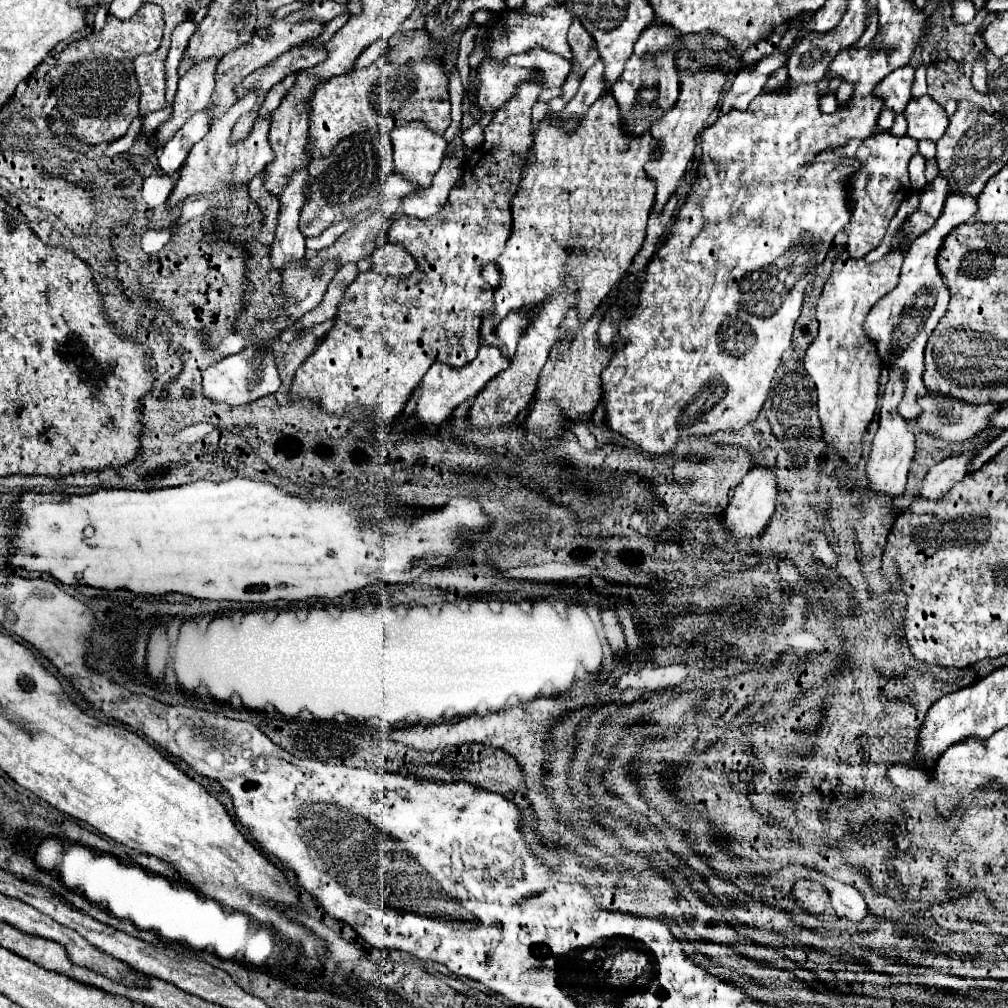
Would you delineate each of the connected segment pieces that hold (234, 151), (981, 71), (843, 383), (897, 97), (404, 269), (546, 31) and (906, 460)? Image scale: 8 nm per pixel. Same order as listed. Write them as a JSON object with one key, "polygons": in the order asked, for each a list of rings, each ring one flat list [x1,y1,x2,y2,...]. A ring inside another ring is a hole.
{"polygons":[[[250,90,242,100,238,100,234,106,230,106,208,130,208,134,196,142,180,170,180,178,168,198,170,206,176,206,180,200,186,200,194,194,206,194,206,192,212,192,212,190,220,190,224,188,226,184,248,184,254,174,262,172,266,168,266,164,270,164,274,160,274,152,270,148,270,142,268,142,268,128,270,128,270,114,268,116,260,116,258,114,258,92,256,90],[250,112,256,112,256,120,254,120,254,126,250,130,250,134,232,144,230,142,230,134,232,134,232,128,234,128,234,122,244,116,244,114,250,114]],[[982,50,982,56,976,58,974,72,972,72,972,86,980,92,986,92,986,82,988,82,988,70,986,70,986,50]],[[906,224,898,226,892,236,894,244,890,246,890,252,878,262,868,264,864,258,854,260,846,248,836,254,832,276,824,284,824,292,816,308,820,330,804,356,804,368,818,390,818,414,824,440,846,458,850,468,854,468,860,460,862,438,876,412,878,382,882,372,882,358,876,344,864,332,864,318,874,304,896,286,908,250,904,228]],[[902,66,896,68,892,74,888,74,878,86,876,86,876,94,882,96,884,106,892,112,902,112,910,98,912,98,912,90,910,84,914,84,914,66]],[[384,244,380,250,374,250,374,264,372,270,378,274,392,274,392,276,408,276,416,268,412,256,400,248,400,244]],[[568,6,564,8,546,8,540,14,526,14,522,8,504,8,498,16,498,22,492,28,492,46,488,50,488,56,492,58,506,58,510,54,520,54,532,46,542,46,550,52,556,52,568,60,572,60,570,46,566,42,566,32,572,24,572,12]],[[892,368,890,380,886,384,884,396,882,396,882,408,880,408,880,426,872,442,870,460,866,464,868,472,868,490,872,494,886,494,886,496,900,496,906,486,906,476,910,470,910,464,916,456,916,436,910,430,908,422,898,414,898,404,902,402,906,392,906,372,900,368]]]}

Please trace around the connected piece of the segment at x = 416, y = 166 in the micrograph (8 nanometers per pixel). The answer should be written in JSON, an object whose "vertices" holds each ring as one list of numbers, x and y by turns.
{"vertices":[[414,120,392,130,394,166,408,180,426,188,446,154,446,138,430,130,424,122]]}

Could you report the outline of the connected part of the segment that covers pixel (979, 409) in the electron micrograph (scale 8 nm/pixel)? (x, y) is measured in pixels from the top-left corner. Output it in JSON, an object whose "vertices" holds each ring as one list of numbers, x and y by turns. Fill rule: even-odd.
{"vertices":[[928,394,926,398,920,398,922,414,920,414,920,426,926,432,934,432,940,438,952,440,952,442,964,442,972,438,976,432,986,430,988,416,998,408,998,404,964,404,960,400,948,398,946,406,940,406,938,402,930,400,932,396,940,394]]}

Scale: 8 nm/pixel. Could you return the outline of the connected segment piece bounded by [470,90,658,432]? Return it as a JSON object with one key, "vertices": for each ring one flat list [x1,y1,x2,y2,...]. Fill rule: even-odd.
{"vertices":[[610,90,602,92,602,96,588,108,586,116,578,122,574,130,564,130,548,118,542,118,538,122,532,134,532,148,528,156,530,164,524,170,518,196,512,200,512,236,508,238,500,260,496,260,496,266,502,272,502,282,496,288,494,312,484,316,484,328,480,328,480,344,498,346,504,350,504,344,500,344,500,340,494,336,494,328,498,326,498,322,510,310,518,310,524,306,538,306,540,312,520,338,510,366,496,374,476,396,470,408,472,430,488,432,490,428,498,428,506,422,512,422,528,408,530,396,536,390,538,374,546,364,552,342,564,336,560,322,566,316,566,310,570,306,576,306,580,310,580,316,588,318,600,304,600,300,608,296,614,284,630,268,634,256,642,248,646,236,646,222,654,204,656,182,648,178,644,166,648,160,656,160,656,148,656,138,650,132,644,132,642,136,630,136,628,132,624,132,620,108],[566,246,574,246,574,250,586,250,588,256,584,256,584,252,574,252,570,258,566,258]]}

